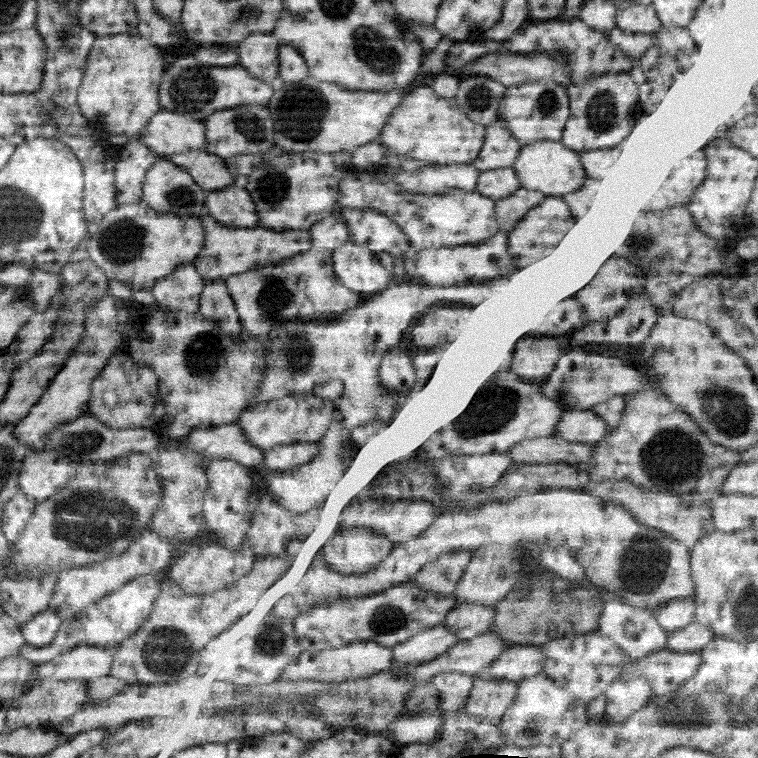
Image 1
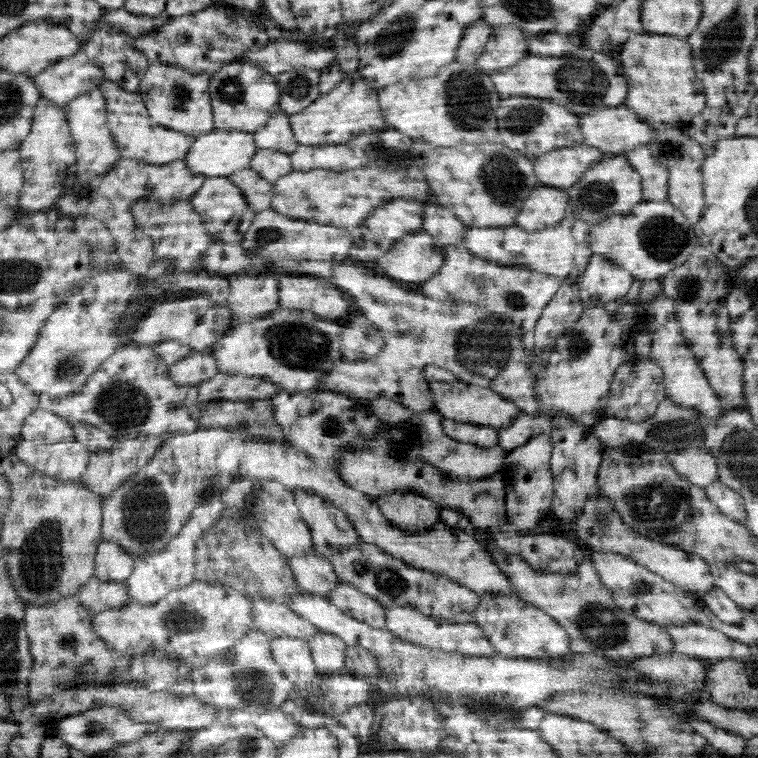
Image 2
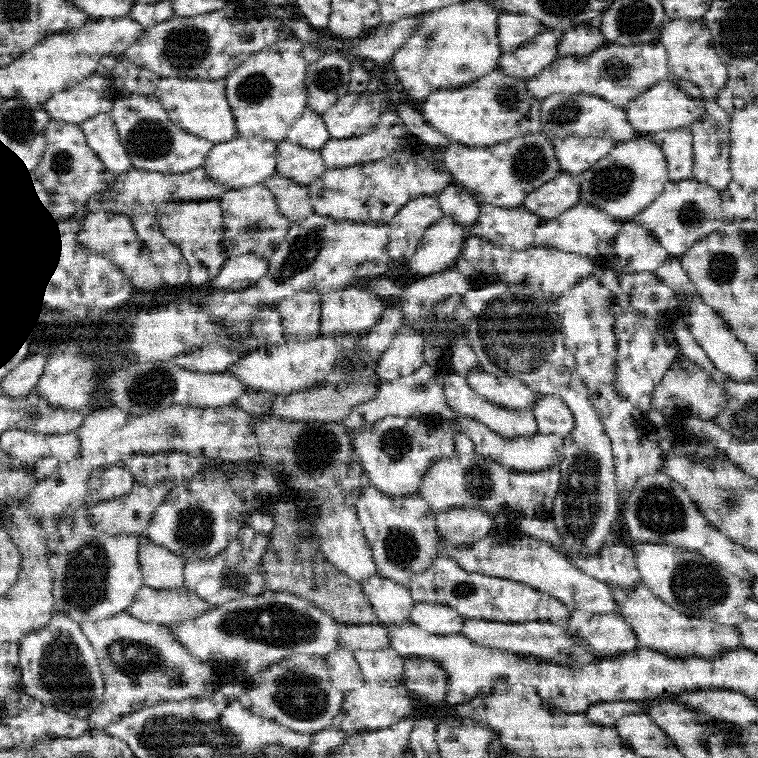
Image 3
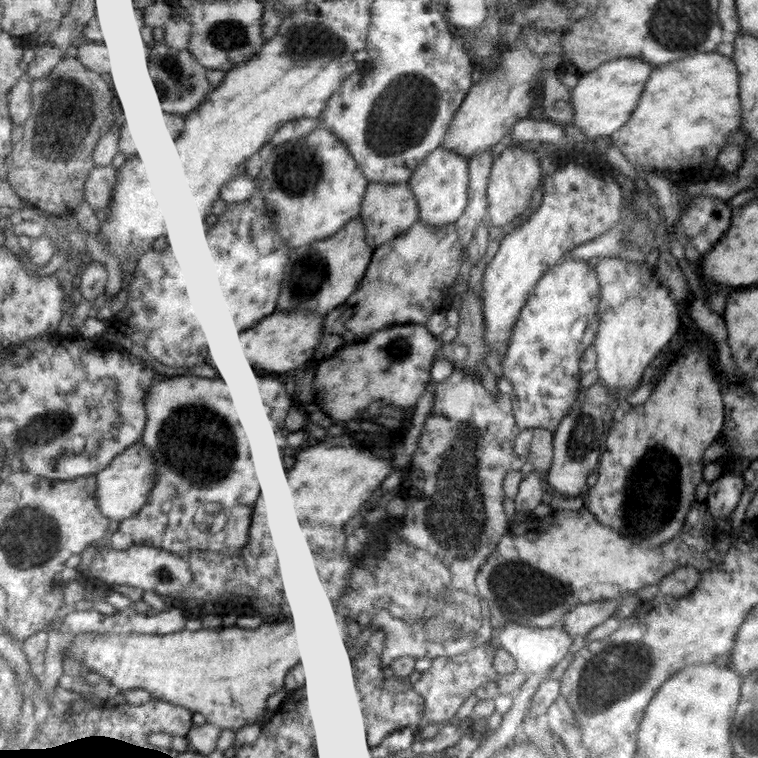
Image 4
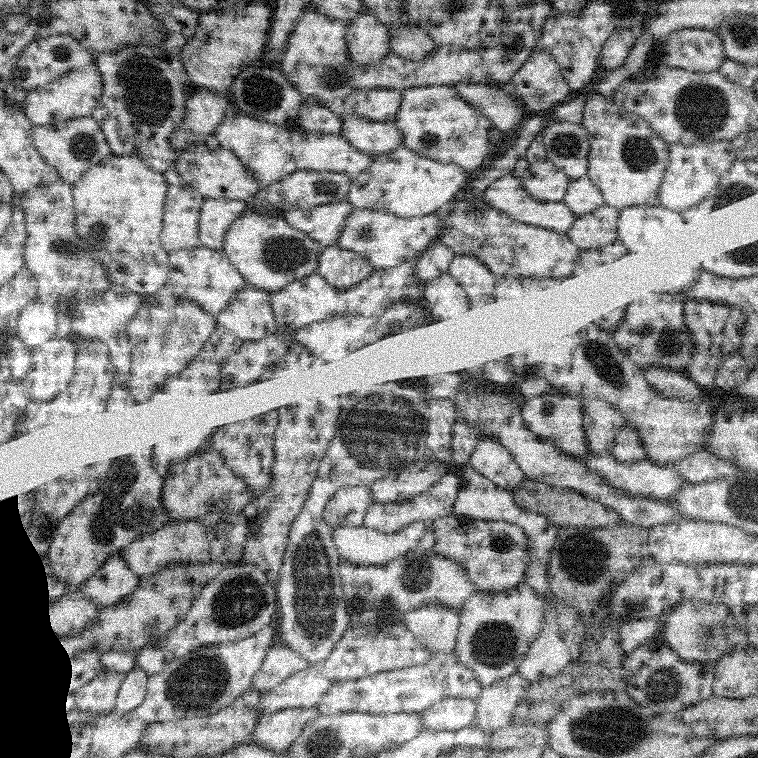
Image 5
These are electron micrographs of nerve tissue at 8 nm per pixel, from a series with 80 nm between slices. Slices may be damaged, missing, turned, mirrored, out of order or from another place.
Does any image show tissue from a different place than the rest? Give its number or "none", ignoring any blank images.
4

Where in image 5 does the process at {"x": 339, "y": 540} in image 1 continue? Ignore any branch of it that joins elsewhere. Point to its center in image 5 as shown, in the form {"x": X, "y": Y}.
{"x": 435, "y": 626}

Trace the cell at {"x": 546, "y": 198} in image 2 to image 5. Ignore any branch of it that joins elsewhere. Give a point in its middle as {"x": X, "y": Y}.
{"x": 341, "y": 268}

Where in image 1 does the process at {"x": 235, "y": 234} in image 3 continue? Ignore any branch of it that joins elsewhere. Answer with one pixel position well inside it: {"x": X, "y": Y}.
{"x": 538, "y": 234}

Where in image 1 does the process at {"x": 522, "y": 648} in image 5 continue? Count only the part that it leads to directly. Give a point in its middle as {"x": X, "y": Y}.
{"x": 439, "y": 575}

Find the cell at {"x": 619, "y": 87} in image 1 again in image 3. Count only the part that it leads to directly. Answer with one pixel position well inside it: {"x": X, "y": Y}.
{"x": 200, "y": 107}

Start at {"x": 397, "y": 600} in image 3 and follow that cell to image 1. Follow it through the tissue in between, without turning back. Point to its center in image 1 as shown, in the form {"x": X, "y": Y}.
{"x": 467, "y": 621}

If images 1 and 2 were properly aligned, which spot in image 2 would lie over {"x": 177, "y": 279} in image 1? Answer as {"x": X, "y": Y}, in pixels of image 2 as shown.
{"x": 607, "y": 274}

